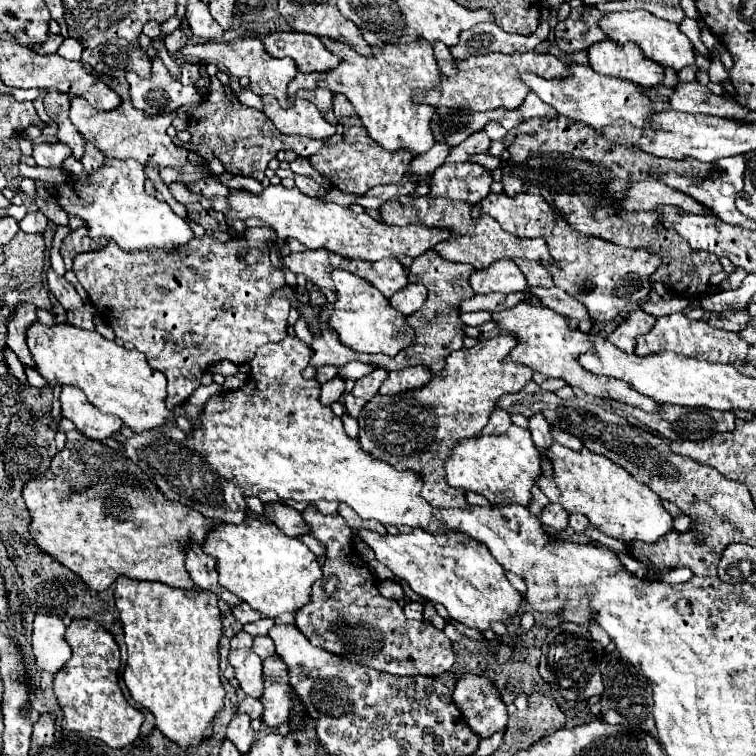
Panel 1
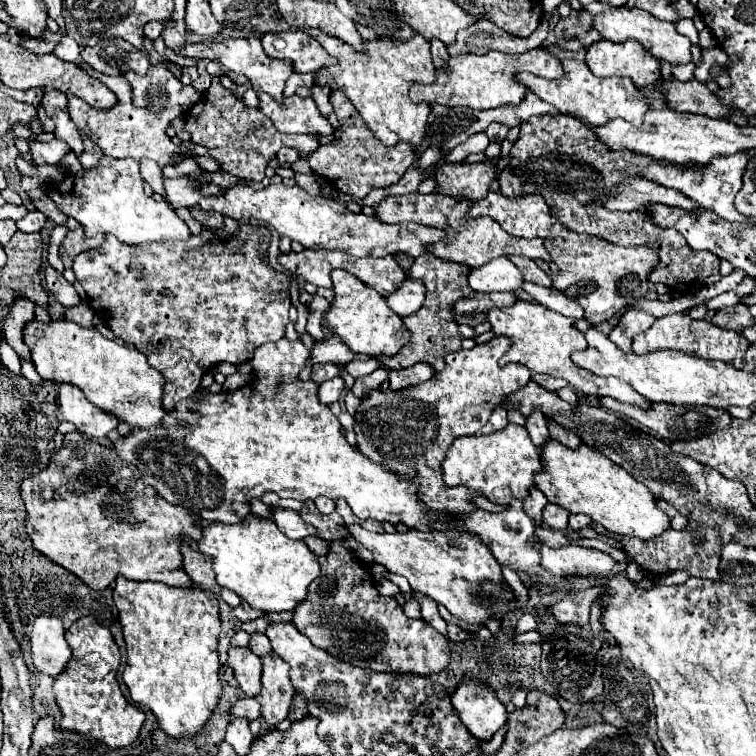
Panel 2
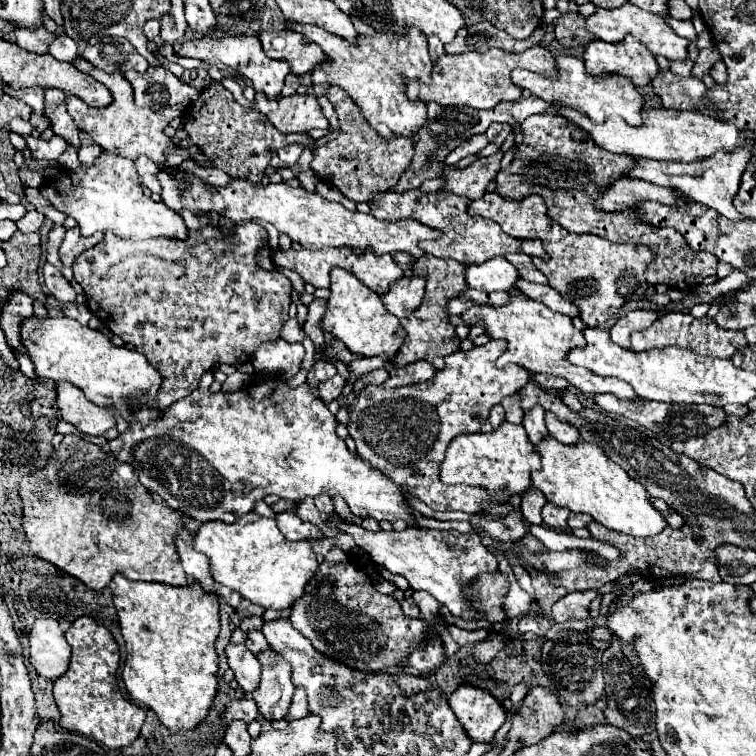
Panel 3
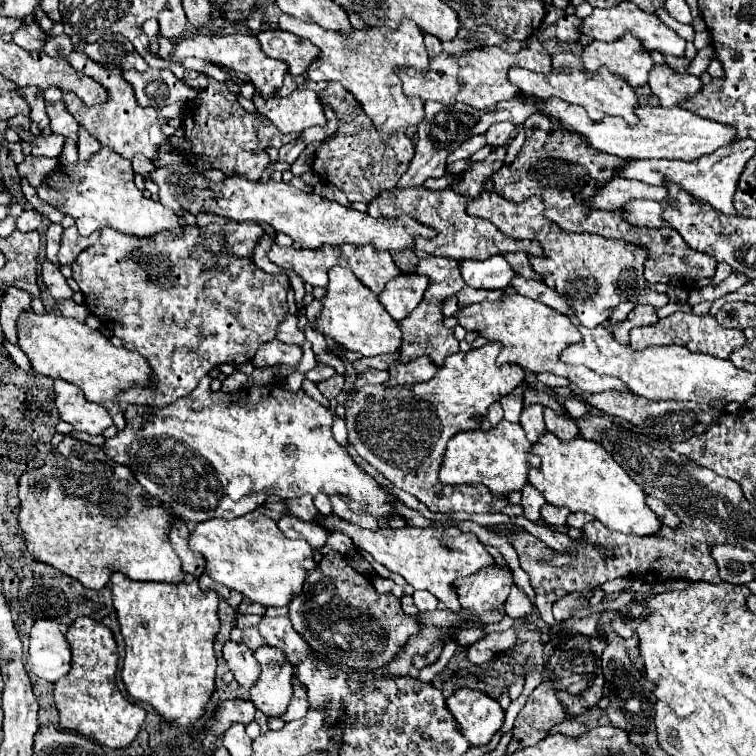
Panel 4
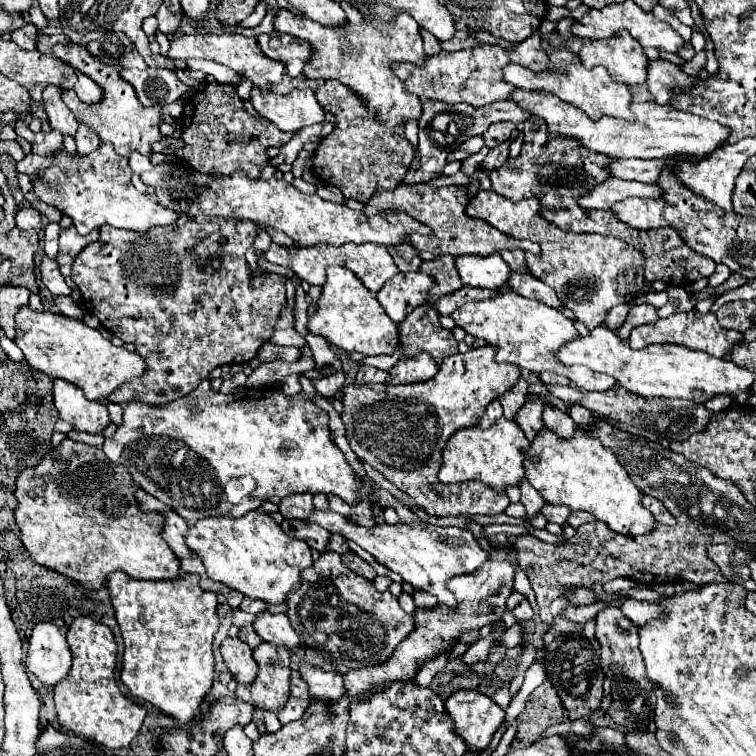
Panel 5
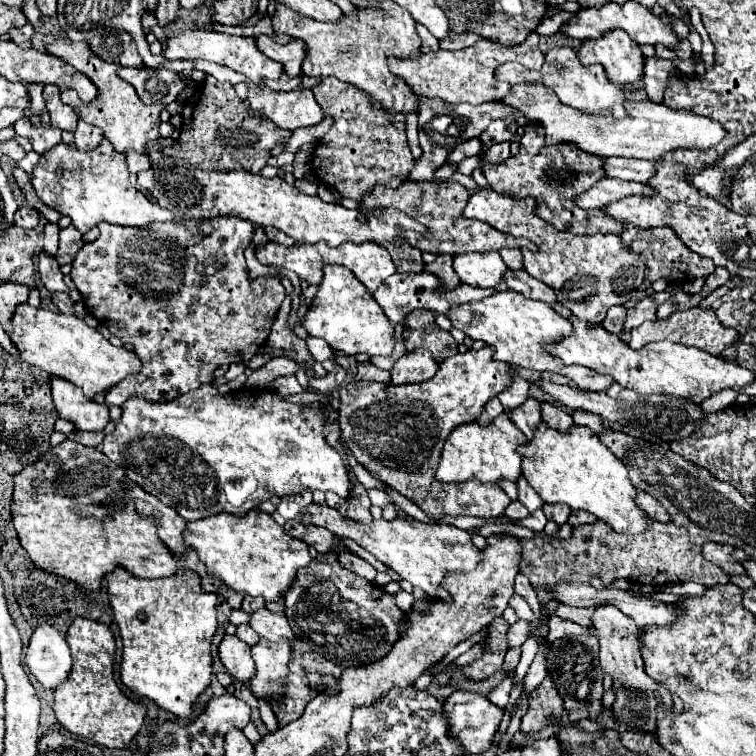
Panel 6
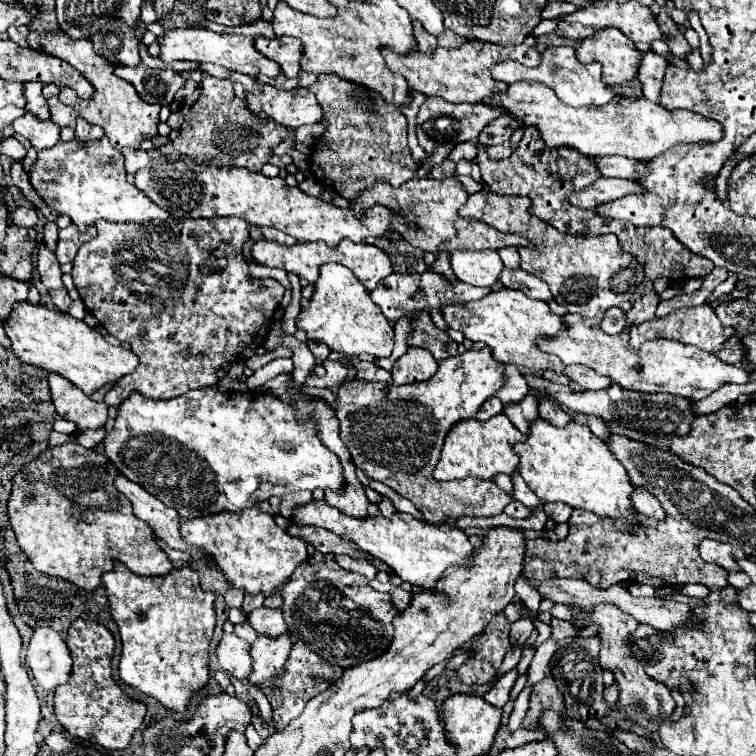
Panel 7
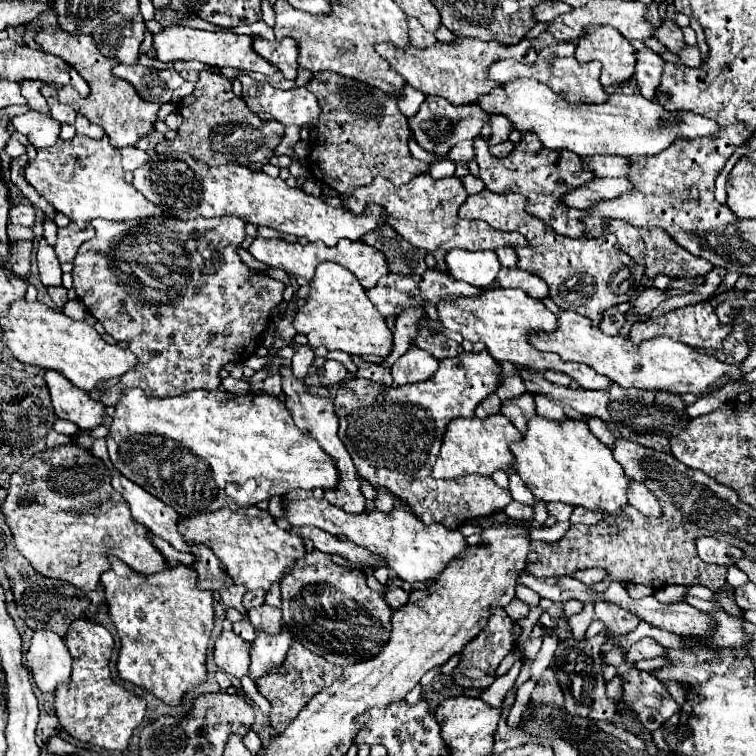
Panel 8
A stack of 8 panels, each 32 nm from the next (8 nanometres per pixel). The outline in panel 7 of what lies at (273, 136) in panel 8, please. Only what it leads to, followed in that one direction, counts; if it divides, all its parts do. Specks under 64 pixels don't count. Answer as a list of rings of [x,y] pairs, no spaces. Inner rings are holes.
[[[202,74],[202,82],[198,84],[198,88],[194,90],[192,96],[188,96],[182,102],[182,114],[184,114],[184,122],[180,128],[180,136],[172,142],[168,142],[164,146],[164,154],[184,154],[188,158],[192,158],[194,164],[204,164],[208,166],[216,166],[216,168],[248,168],[250,172],[260,172],[262,166],[270,160],[272,150],[284,142],[288,138],[288,130],[268,118],[260,118],[256,114],[252,114],[246,108],[246,102],[240,100],[234,94],[232,82],[228,80],[218,80],[210,74]]]

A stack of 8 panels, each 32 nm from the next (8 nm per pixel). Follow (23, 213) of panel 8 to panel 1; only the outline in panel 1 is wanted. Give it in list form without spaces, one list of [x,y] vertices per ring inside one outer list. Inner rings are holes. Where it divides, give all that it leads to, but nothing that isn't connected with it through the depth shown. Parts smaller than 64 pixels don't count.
[[[32,210],[32,212],[26,214],[24,220],[18,222],[18,226],[20,226],[20,230],[24,230],[24,232],[36,232],[36,234],[42,234],[42,232],[46,230],[46,226],[48,226],[48,218],[46,218],[42,212]]]

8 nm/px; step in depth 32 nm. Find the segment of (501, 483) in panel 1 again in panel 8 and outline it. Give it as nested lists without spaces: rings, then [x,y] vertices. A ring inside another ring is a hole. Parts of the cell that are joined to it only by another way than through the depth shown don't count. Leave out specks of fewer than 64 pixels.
[[[504,414],[488,416],[486,420],[480,418],[460,418],[452,420],[446,428],[440,456],[432,468],[434,478],[452,480],[462,478],[466,474],[478,474],[478,476],[492,476],[496,470],[512,470],[512,464],[516,458],[510,452],[510,444],[520,440],[522,434],[514,428],[514,424]]]

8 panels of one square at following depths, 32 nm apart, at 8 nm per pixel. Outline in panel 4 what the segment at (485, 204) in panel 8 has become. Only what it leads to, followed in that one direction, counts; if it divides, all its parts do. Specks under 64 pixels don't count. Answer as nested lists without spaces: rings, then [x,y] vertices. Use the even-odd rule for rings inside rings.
[[[482,192],[476,200],[470,200],[466,212],[470,216],[480,216],[496,224],[504,234],[514,238],[538,240],[544,248],[544,258],[530,258],[538,274],[544,276],[544,282],[558,290],[558,294],[574,308],[580,324],[586,328],[596,328],[604,324],[612,310],[626,300],[636,300],[638,294],[646,288],[644,280],[644,262],[648,252],[642,246],[628,244],[622,240],[608,240],[596,234],[570,234],[564,232],[558,224],[552,224],[544,216],[544,202],[538,196],[516,204],[496,192]]]

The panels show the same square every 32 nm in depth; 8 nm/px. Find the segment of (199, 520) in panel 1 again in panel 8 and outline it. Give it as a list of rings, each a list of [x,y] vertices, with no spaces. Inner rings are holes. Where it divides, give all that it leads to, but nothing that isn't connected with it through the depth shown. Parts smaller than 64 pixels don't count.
[[[74,444],[38,452],[10,476],[10,492],[6,496],[6,502],[2,504],[2,512],[14,534],[18,552],[30,560],[36,572],[48,578],[70,582],[72,586],[82,590],[94,590],[100,582],[100,574],[110,568],[108,556],[120,558],[140,574],[156,574],[168,568],[168,560],[148,536],[150,530],[134,520],[126,500],[112,488],[110,480],[112,470],[104,466],[104,460],[94,456],[90,450]]]

